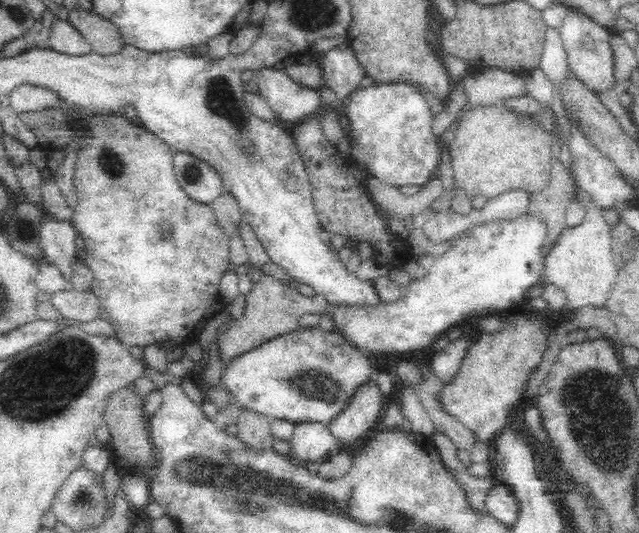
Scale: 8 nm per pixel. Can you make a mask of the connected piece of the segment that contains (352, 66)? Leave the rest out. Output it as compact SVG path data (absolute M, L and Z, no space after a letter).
M345 42L324 52L320 66L323 70L323 80L336 92L335 105L340 110L344 98L358 88L364 77L355 54Z

